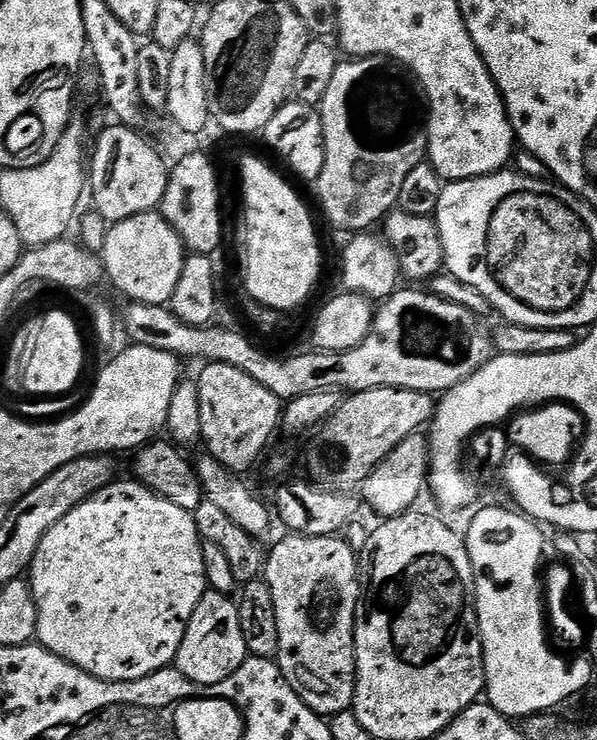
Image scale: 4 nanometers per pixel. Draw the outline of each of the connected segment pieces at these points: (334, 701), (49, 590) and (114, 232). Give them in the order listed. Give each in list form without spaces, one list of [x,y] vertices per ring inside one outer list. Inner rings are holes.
[[[299,534],[285,535],[285,540],[280,540],[273,546],[272,552],[267,553],[264,561],[262,579],[270,586],[270,594],[274,594],[274,614],[278,614],[278,651],[275,659],[278,661],[286,682],[302,698],[310,710],[314,710],[320,716],[331,718],[340,712],[351,709],[352,699],[356,693],[356,647],[354,646],[354,630],[356,629],[356,607],[360,605],[362,595],[362,564],[358,554],[351,549],[344,538],[335,536],[301,536]]]
[[[117,479],[98,489],[88,496],[80,505],[74,506],[64,518],[58,518],[50,530],[38,542],[38,548],[28,565],[26,579],[32,587],[34,602],[38,606],[36,640],[46,650],[58,654],[66,662],[86,670],[99,680],[141,680],[155,672],[161,672],[175,661],[178,646],[182,646],[182,638],[186,634],[186,626],[198,606],[204,593],[209,591],[206,574],[202,566],[202,541],[196,529],[196,517],[193,513],[182,510],[182,506],[174,506],[166,498],[152,492],[147,486],[135,479]]]
[[[155,211],[111,225],[105,234],[105,245],[98,255],[107,283],[112,283],[122,295],[129,296],[129,301],[167,305],[174,294],[174,286],[178,286],[186,249],[176,231],[159,211]]]

